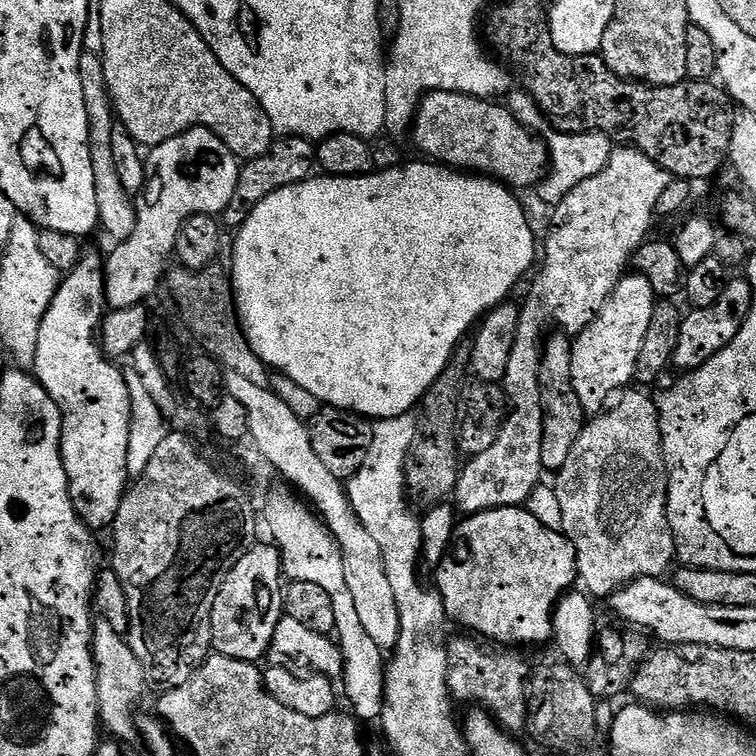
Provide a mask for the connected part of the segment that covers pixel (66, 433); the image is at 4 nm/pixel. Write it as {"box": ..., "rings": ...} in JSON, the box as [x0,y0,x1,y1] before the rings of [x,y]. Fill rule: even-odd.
{"box":[32,251,130,530],"rings":[[[81,251],[78,266],[74,266],[74,270],[70,270],[61,279],[58,290],[54,294],[54,302],[50,302],[50,310],[46,310],[46,314],[42,318],[42,330],[38,330],[38,350],[36,357],[32,363],[34,375],[40,381],[40,385],[46,390],[46,394],[50,394],[50,398],[54,398],[54,402],[60,408],[62,423],[60,426],[60,457],[64,459],[64,469],[66,470],[66,478],[68,479],[68,489],[72,495],[72,505],[74,510],[80,516],[80,521],[87,524],[93,530],[99,528],[107,529],[111,525],[113,518],[118,514],[118,506],[122,502],[124,493],[130,484],[128,475],[128,467],[126,466],[126,450],[130,446],[130,394],[126,390],[126,382],[124,381],[124,373],[118,367],[115,368],[113,361],[105,356],[100,348],[98,333],[100,331],[100,321],[106,315],[106,301],[104,298],[104,262],[105,257],[99,256],[96,252]]]}

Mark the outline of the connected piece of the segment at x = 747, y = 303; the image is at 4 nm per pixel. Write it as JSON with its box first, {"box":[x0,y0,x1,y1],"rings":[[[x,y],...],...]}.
{"box":[672,278,754,374],"rings":[[[747,278],[729,279],[726,290],[722,290],[722,298],[714,302],[712,308],[692,308],[685,315],[682,330],[678,330],[678,346],[674,350],[672,368],[680,374],[687,374],[701,368],[711,356],[717,356],[722,349],[730,346],[734,338],[742,330],[746,318],[754,310],[752,304],[754,290]]]}

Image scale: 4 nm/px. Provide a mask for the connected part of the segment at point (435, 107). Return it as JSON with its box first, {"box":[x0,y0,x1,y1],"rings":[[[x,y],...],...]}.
{"box":[410,92,550,190],"rings":[[[430,92],[420,101],[410,129],[410,137],[420,152],[425,152],[427,159],[451,166],[457,170],[471,170],[484,178],[491,178],[508,185],[513,190],[520,188],[535,189],[548,175],[550,157],[548,146],[543,139],[535,136],[527,124],[518,122],[514,114],[503,103],[492,100],[480,100],[477,96],[467,96],[457,92]]]}

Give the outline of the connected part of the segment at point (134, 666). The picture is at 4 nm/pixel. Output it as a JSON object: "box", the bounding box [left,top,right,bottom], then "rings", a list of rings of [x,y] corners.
{"box":[92,618,146,741],"rings":[[[102,618],[97,619],[92,626],[92,657],[96,667],[96,689],[101,725],[105,729],[108,727],[117,736],[115,737],[117,741],[135,741],[138,715],[136,707],[144,696],[144,688],[146,689],[142,664],[138,662],[138,658],[134,658],[134,650],[130,650],[127,639]]]}

